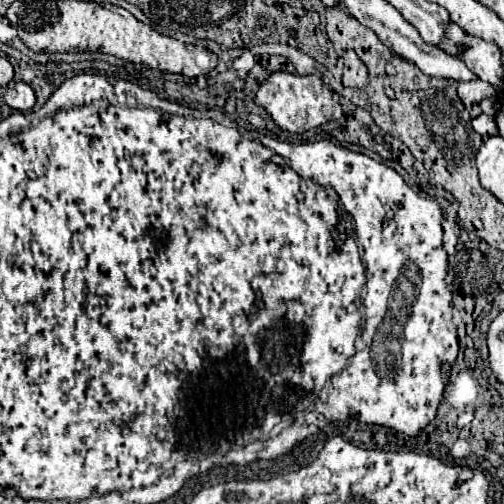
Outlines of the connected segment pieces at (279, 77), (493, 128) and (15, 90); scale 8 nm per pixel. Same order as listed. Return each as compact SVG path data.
M272 72L264 82L260 82L254 102L272 116L276 126L288 132L306 132L330 120L342 118L342 108L334 98L334 92L322 82L320 76L314 74L298 76L290 72Z
M480 114L478 118L472 118L472 128L482 136L496 136L498 134L498 126L496 126L494 118L486 116L486 114Z
M16 82L12 84L6 94L4 94L4 100L10 108L14 110L30 110L34 104L36 104L36 96L34 96L34 90L30 84L26 82Z

